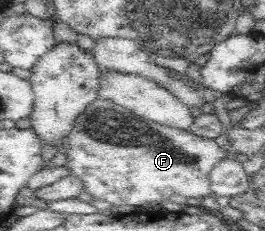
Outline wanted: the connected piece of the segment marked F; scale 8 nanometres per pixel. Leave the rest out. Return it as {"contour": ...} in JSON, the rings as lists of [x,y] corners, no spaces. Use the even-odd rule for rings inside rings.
{"contour":[[[98,97],[84,114],[76,118],[71,136],[60,150],[68,153],[69,159],[64,165],[73,170],[73,175],[83,182],[83,191],[93,199],[102,199],[110,204],[129,204],[139,207],[149,203],[161,203],[178,194],[184,198],[199,198],[212,194],[210,172],[212,168],[231,158],[235,160],[237,153],[226,150],[214,139],[204,139],[178,128],[142,118],[128,108],[124,108],[110,100]]]}

